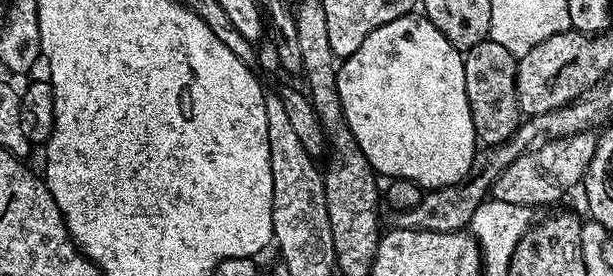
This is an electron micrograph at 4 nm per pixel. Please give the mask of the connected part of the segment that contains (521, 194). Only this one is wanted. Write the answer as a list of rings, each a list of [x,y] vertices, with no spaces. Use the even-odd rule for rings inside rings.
[[[590,131],[562,139],[547,139],[539,142],[533,150],[526,151],[495,179],[492,195],[499,204],[524,206],[531,209],[546,207],[554,203],[565,191],[581,184],[586,178],[586,170],[594,156],[596,139]],[[593,136],[593,137],[592,137]]]

